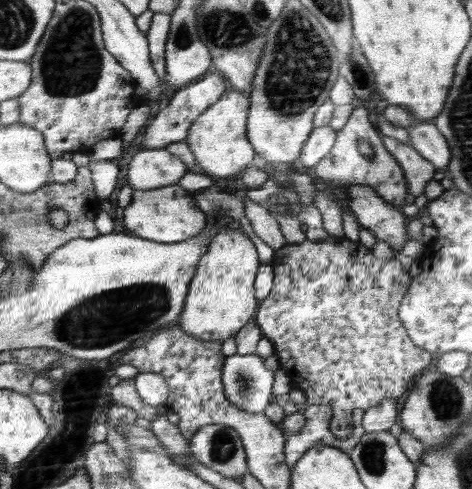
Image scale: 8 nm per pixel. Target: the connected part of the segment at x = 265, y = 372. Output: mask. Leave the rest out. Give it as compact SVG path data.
M235 353L224 362L224 382L228 382L228 394L232 394L232 403L244 411L262 412L270 401L274 400L274 371L266 368L264 359L256 353L241 355Z

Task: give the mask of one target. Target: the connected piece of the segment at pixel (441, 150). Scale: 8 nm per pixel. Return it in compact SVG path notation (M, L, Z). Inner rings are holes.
M418 121L409 131L409 144L430 161L436 170L446 171L452 160L452 151L446 137L442 136L435 123Z

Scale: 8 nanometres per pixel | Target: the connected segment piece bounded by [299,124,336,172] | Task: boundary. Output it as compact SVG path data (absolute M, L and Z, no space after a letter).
M329 124L315 128L308 140L304 142L303 152L299 158L301 169L311 172L312 168L331 151L335 140L336 131L332 130Z

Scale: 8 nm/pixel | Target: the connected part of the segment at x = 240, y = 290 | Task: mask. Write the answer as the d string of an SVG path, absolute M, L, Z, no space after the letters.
M223 227L212 237L208 252L200 257L186 305L180 314L182 329L198 339L212 341L235 337L256 314L255 276L260 268L254 242L240 229Z

